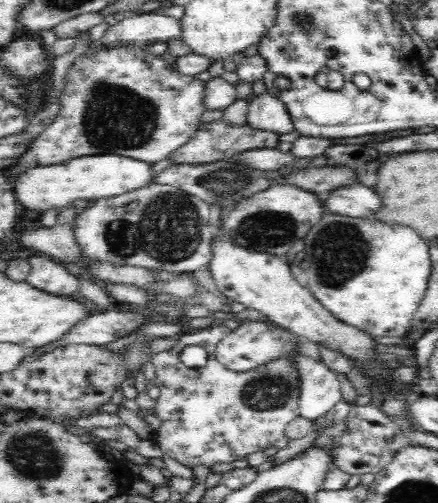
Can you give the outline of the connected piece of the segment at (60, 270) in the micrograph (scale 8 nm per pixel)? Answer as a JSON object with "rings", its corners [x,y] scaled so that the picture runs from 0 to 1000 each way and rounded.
{"rings":[[[62,503],[59,517],[68,525],[68,541],[57,561],[119,584],[176,584],[185,565],[167,537],[96,505]]]}

